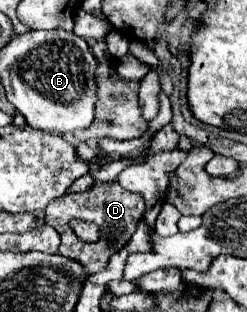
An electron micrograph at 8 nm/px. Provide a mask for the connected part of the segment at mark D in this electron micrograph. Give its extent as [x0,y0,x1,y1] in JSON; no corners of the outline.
[45,183,145,273]

